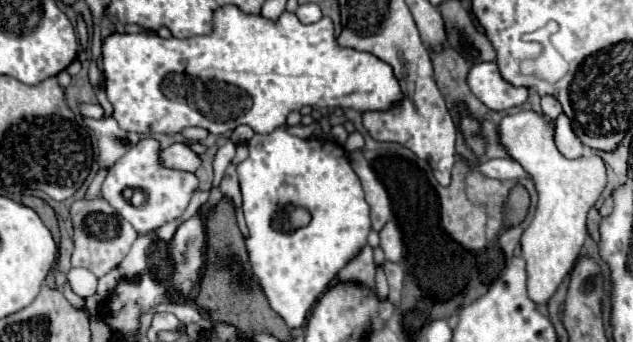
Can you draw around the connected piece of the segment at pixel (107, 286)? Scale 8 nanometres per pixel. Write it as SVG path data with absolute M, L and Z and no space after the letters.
M113 269L113 271L109 271L109 275L105 275L105 277L101 277L99 279L99 285L97 285L97 293L101 295L101 297L109 297L111 293L113 293L113 289L117 287L117 283L121 281L121 275L119 275L119 269Z

